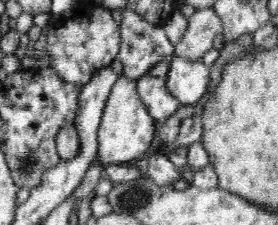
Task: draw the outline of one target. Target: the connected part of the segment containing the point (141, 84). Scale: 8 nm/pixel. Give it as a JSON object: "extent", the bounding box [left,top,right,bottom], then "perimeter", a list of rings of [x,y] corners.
{"extent":[136,58,181,123],"perimeter":[[[166,58],[166,60],[160,60],[155,67],[150,68],[145,76],[142,76],[139,80],[136,80],[137,91],[140,95],[141,101],[146,105],[150,116],[160,123],[163,119],[167,119],[170,115],[174,114],[174,111],[181,105],[181,102],[168,92],[166,86],[166,79],[168,76],[169,60],[172,58]]]}

